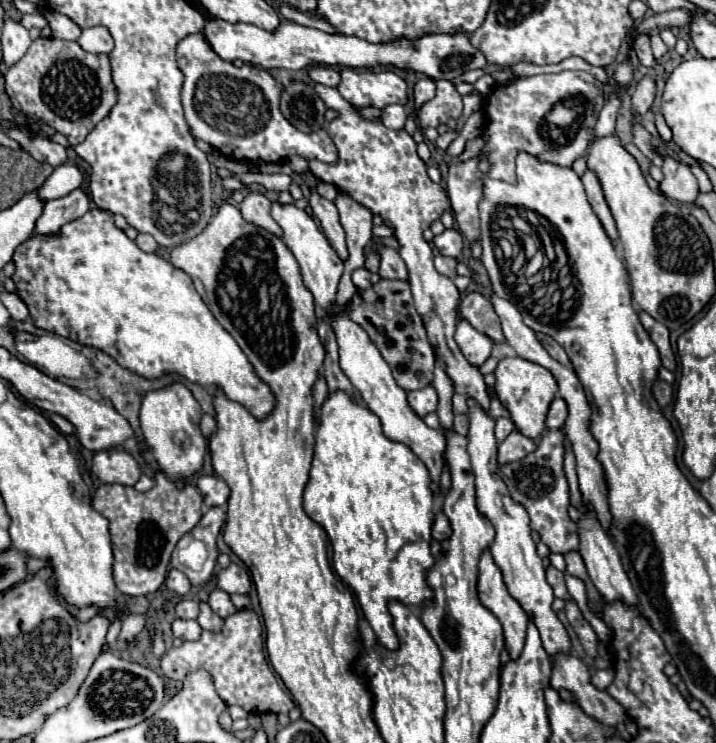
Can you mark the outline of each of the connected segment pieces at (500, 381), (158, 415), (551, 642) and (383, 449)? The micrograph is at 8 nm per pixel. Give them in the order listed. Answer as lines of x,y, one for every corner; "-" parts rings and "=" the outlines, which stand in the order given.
505,357
499,361
499,365
495,369
495,379
497,379
495,393
497,393
499,401
509,409
515,427
531,439
541,437
545,431
545,413
557,391
555,377
537,363
531,363
521,357
=
175,381
173,385
167,385
163,389
153,389
141,401
143,437
155,461
171,481
175,481
177,475
183,475
181,479
187,479
203,467
207,439
199,429
199,419
201,407
195,401
193,393
181,381
=
469,401
469,417
471,417
471,429
469,429
469,455
475,471
475,487
477,487
477,507
483,515
487,515
495,527
495,539
489,545
495,563
499,565
505,585
513,599
523,607
529,621
535,623
535,627
541,633
543,647
551,661
555,661
561,653
571,653
571,641
567,635
565,625
559,621
557,613
553,611
553,589
547,583
543,561
537,557
535,543
531,539
531,527
529,527
529,515
527,511
517,505
509,493
505,483
497,475
497,439
493,435
495,419
489,417
485,411
481,411
473,401
=
337,389
327,395
325,407
321,407
319,423
315,427
313,461
303,499
305,513
327,531
333,547
333,567
355,591
377,641
387,649
397,649
399,643
391,625
393,621
387,611
387,603
395,599
405,605
421,605
421,601
429,599
429,587
425,585
425,569
433,565
433,555
429,551
433,521
429,469
405,443
391,441
383,435
381,421
371,409
355,403
349,393

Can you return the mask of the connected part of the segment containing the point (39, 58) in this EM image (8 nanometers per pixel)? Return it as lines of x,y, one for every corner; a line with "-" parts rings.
39,37
31,43
25,57
7,69
5,89
15,109
29,119
51,125
55,131
63,133
71,145
81,143
85,135
107,117
117,99
109,57
87,53
77,41
55,37

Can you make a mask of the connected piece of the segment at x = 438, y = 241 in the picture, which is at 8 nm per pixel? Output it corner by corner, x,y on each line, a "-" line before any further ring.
445,229
441,235
433,237
433,243
441,255
449,255
455,259
461,255
463,249
463,237
457,229

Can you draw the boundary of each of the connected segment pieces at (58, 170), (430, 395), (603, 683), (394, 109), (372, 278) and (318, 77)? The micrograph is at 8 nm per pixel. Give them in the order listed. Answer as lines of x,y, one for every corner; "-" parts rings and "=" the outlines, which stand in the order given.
69,163
59,165
51,173
51,177
39,187
39,197
47,199
47,201
63,197
63,195
71,193
73,189
81,187
81,181
83,181
83,175
75,165
69,165
=
431,385
425,389
419,389
419,391
409,391
407,401
419,417
425,417
437,409
437,393
=
613,667
597,669
597,671
593,671
593,673
591,673
591,683
593,683
599,691
603,691
603,689
607,689
607,687
609,687
609,683
613,681
613,677
615,677
=
387,105
383,109
383,117
381,117
381,123
387,127
387,129
403,129
405,125
405,119
407,119
407,113
401,105
=
365,267
353,271
353,283
355,283
359,289
367,289
369,285
373,285
373,283
377,283
377,281
379,281
379,275
367,271
=
313,67
313,69
309,69
309,77
311,77
315,83
327,85
327,87
337,87
339,81
341,81
339,71
333,69
333,67

